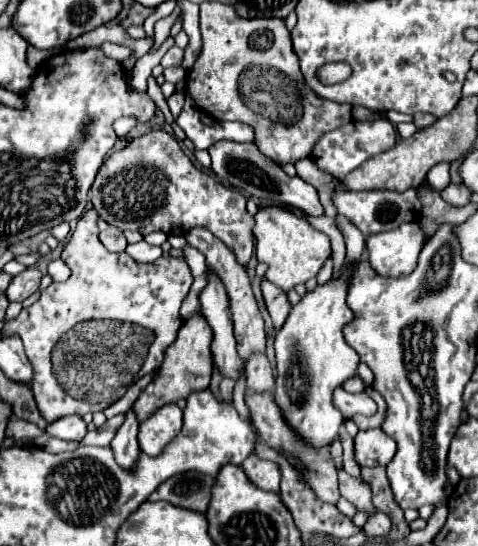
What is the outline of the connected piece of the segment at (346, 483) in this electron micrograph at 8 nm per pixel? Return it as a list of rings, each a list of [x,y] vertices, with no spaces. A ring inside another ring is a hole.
[[[346,471],[338,473],[340,477],[340,495],[352,501],[358,509],[366,509],[370,515],[376,513],[376,509],[370,503],[370,487],[364,479],[354,479]]]

